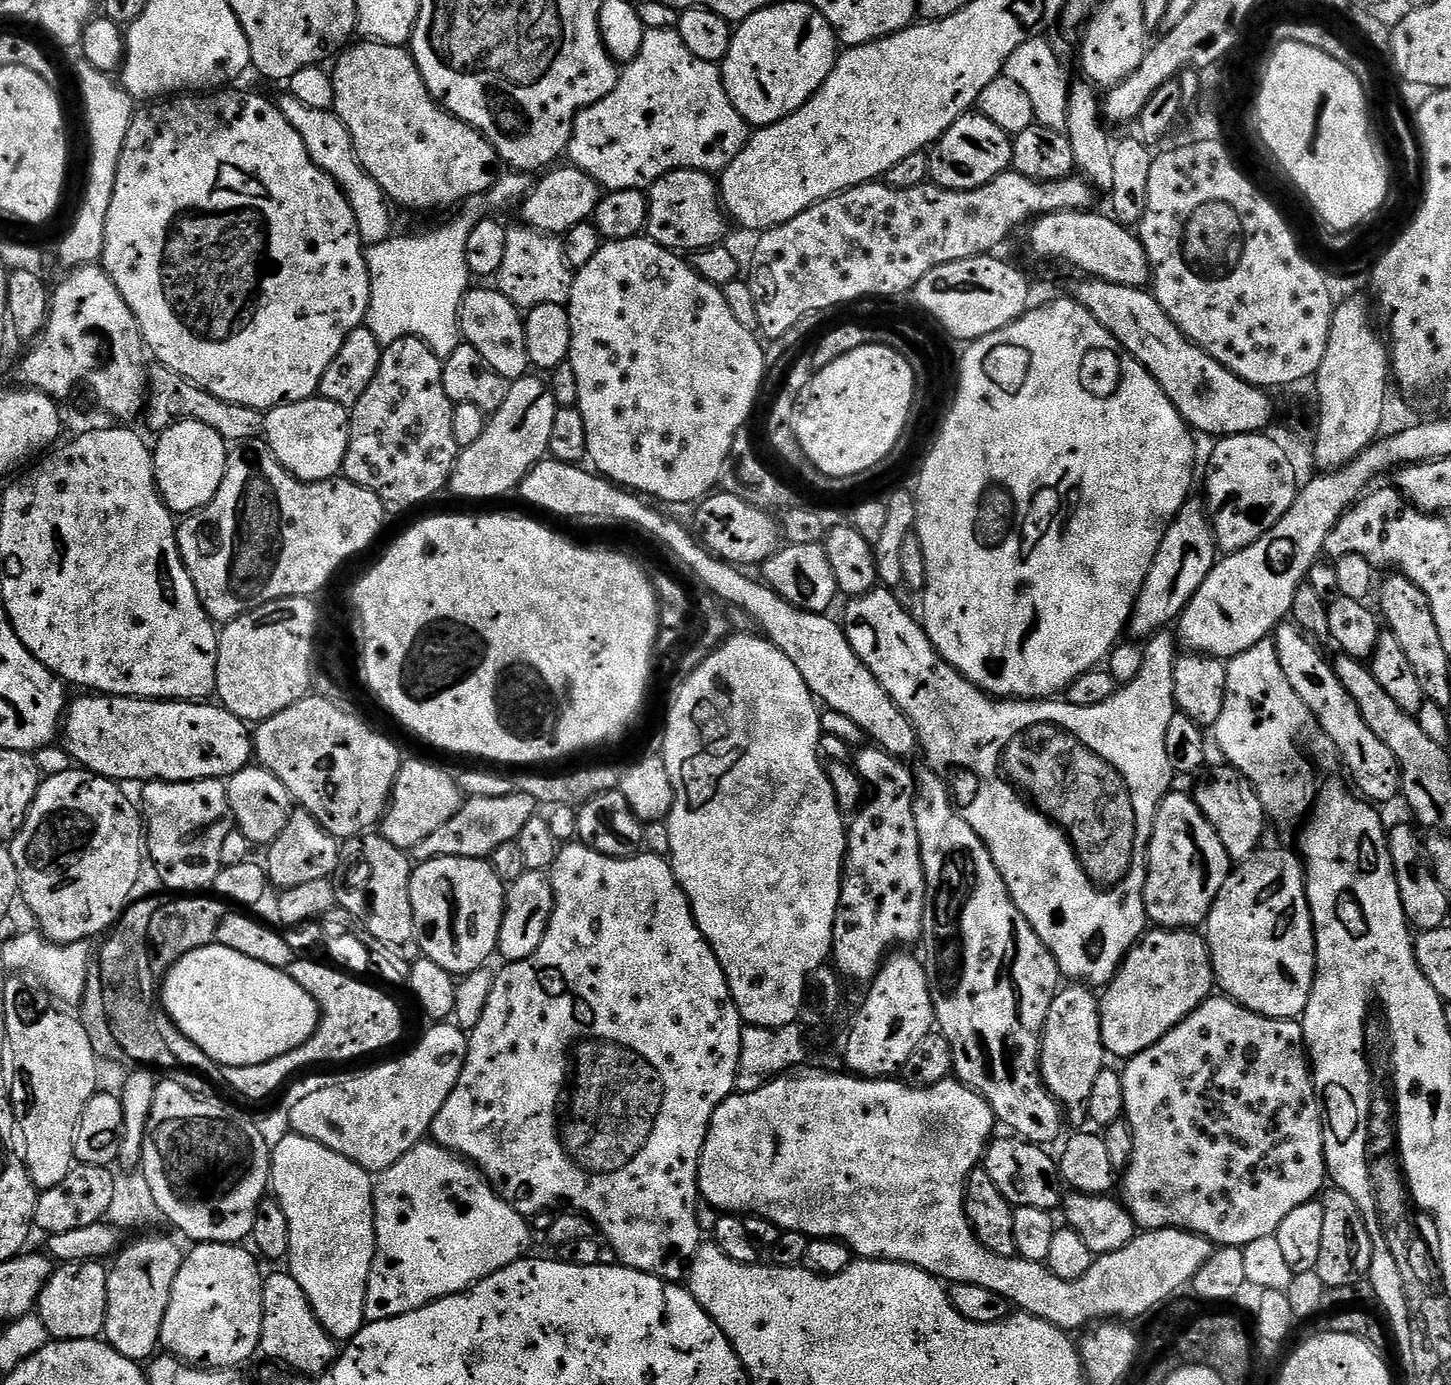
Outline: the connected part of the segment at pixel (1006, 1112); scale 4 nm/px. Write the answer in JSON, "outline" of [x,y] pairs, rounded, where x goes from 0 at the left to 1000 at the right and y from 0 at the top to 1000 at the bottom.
{"outline":[[[644,557],[631,558],[631,579],[630,591],[633,594],[633,608],[635,614],[635,628],[638,631],[640,651],[637,658],[637,690],[635,695],[640,703],[640,714],[645,730],[644,742],[656,756],[658,779],[671,786],[684,799],[684,803],[695,818],[717,827],[731,822],[735,803],[726,793],[717,777],[717,751],[720,749],[721,732],[724,723],[732,713],[731,699],[721,686],[718,677],[713,674],[710,666],[704,663],[702,654],[693,643],[682,614],[669,599],[654,573],[653,567]]]}

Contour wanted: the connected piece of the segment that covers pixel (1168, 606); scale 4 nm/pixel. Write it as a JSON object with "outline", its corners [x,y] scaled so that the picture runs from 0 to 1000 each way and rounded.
{"outline":[[[819,360],[815,368],[812,368],[809,377],[805,381],[798,394],[798,400],[793,409],[793,414],[790,414],[790,420],[780,439],[779,456],[783,459],[793,461],[810,451],[815,443],[816,438],[823,432],[826,423],[831,420],[839,404],[838,386],[835,385],[835,376],[830,362]]]}

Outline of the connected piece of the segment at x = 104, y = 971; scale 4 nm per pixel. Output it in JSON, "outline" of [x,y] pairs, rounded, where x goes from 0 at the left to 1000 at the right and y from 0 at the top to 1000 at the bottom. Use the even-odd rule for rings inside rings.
{"outline":[[[92,649],[74,674],[74,679],[68,684],[71,720],[79,752],[84,755],[88,765],[91,768],[94,768],[92,769],[102,773],[121,772],[122,768],[120,761],[117,761],[109,742],[112,736],[109,730],[109,708],[105,703],[105,692],[102,684],[102,669],[105,659],[105,656],[102,656],[101,651]]]}

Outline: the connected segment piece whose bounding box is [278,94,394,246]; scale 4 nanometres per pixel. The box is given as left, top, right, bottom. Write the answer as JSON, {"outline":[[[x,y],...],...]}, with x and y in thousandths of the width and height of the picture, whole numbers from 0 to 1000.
{"outline":[[[196,68],[196,70],[192,72],[192,77],[194,85],[197,85],[197,88],[200,88],[203,94],[205,94],[205,100],[208,100],[208,105],[211,105],[215,116],[223,124],[227,126],[227,129],[230,129],[232,133],[234,133],[237,142],[240,144],[244,152],[247,170],[249,171],[252,177],[262,176],[268,173],[272,166],[269,156],[269,147],[263,136],[261,134],[261,131],[249,124],[247,111],[244,108],[242,92],[238,87],[236,90],[231,84],[231,80],[216,79],[214,77],[205,74],[205,71],[203,71],[201,68]]]}

